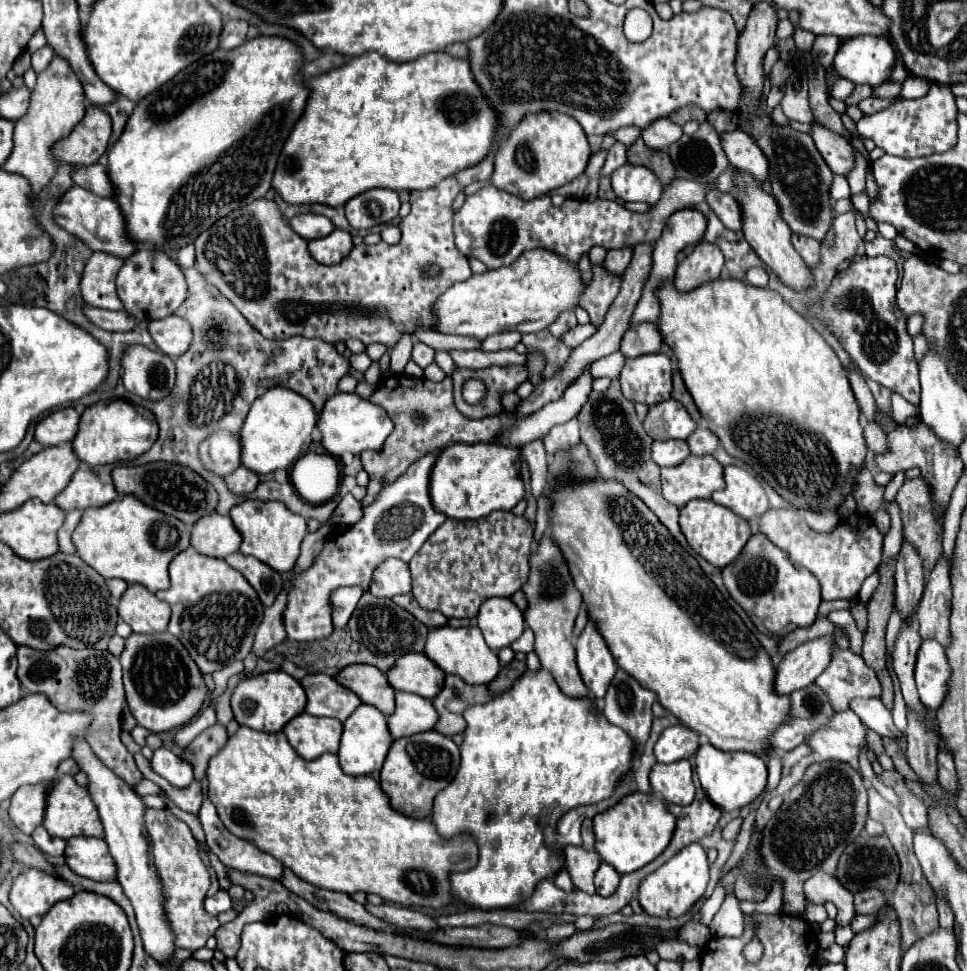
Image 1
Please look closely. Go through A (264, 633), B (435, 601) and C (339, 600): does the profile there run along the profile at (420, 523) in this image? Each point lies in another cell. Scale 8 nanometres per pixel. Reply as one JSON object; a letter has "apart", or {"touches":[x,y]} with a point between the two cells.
{"A":{"touches":[284,611]},"B":{"touches":[427,540]},"C":{"touches":[334,591]}}

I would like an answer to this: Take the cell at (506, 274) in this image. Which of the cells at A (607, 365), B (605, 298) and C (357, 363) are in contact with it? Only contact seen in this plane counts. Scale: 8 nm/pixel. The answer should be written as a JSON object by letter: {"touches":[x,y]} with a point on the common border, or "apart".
{"A":"apart","B":{"touches":[583,295]},"C":"apart"}

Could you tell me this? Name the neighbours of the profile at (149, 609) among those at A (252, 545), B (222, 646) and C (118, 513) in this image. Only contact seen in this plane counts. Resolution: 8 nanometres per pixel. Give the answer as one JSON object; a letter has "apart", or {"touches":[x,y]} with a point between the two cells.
{"A":"apart","B":{"touches":[169,607]},"C":{"touches":[142,586]}}

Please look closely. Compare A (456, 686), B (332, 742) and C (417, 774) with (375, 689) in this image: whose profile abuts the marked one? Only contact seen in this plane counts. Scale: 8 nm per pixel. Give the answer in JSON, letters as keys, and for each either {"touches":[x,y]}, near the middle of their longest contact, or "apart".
{"A":"apart","B":"apart","C":"apart"}

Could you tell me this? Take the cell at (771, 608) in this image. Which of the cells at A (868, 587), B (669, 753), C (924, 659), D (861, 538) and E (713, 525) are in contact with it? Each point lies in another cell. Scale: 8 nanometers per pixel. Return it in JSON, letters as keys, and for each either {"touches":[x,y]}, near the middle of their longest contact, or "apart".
{"A":"apart","B":"apart","C":"apart","D":{"touches":[792,561]},"E":{"touches":[740,551]}}

